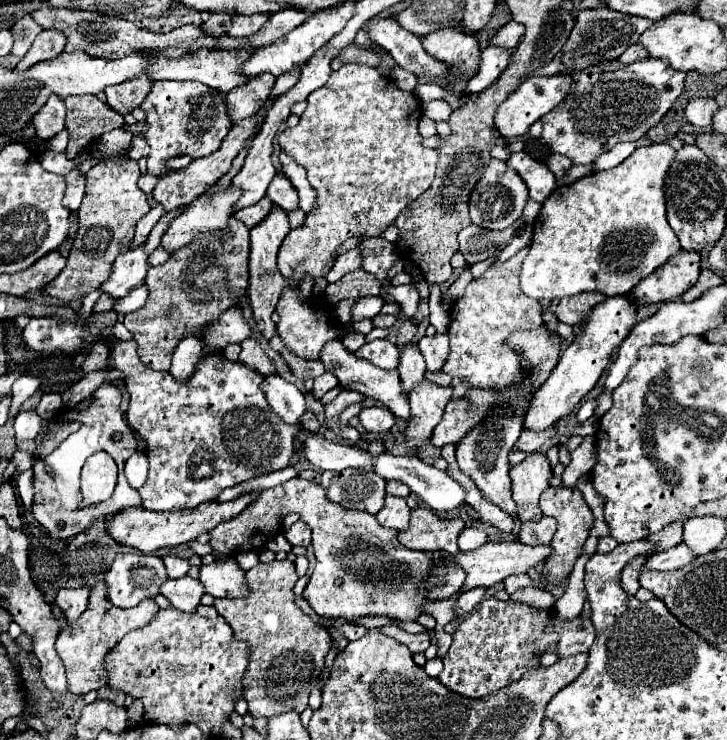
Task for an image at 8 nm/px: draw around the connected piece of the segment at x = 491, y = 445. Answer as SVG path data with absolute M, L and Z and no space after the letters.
M503 408L503 410L495 410L483 422L483 426L479 424L477 428L473 428L457 444L457 464L459 464L461 472L467 474L469 478L473 478L473 482L477 484L477 488L481 490L481 494L489 502L493 502L495 506L499 506L501 510L505 510L507 514L515 514L517 512L517 504L513 502L511 494L508 454L519 439L522 430L523 418L515 416L509 410L505 412L505 408Z

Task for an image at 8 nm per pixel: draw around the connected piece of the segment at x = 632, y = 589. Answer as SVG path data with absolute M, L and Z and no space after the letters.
M637 556L637 558L633 558L633 560L623 568L623 572L621 572L619 584L621 584L621 586L625 588L625 592L631 594L631 596L639 590L639 574L641 574L641 568L643 568L645 560L647 560L647 556Z

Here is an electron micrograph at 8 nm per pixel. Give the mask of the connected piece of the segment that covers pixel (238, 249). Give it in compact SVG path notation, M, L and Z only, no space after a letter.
M235 216L229 218L229 234L205 234L205 238L189 242L189 246L181 246L181 250L177 250L177 254L171 254L171 258L165 264L149 268L145 278L149 298L143 308L125 314L123 320L125 328L137 340L137 352L141 362L153 370L169 370L171 354L185 334L201 334L201 330L205 330L205 326L211 320L217 320L225 310L235 306L241 294L247 294L249 288L247 272L249 272L249 228Z

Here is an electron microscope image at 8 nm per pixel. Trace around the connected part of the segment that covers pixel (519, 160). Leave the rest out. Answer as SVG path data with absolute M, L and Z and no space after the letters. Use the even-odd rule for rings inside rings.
M515 152L507 160L509 168L517 170L517 174L525 180L529 188L529 196L537 202L545 202L545 198L555 190L555 176L547 170L543 162L537 162L527 152Z

